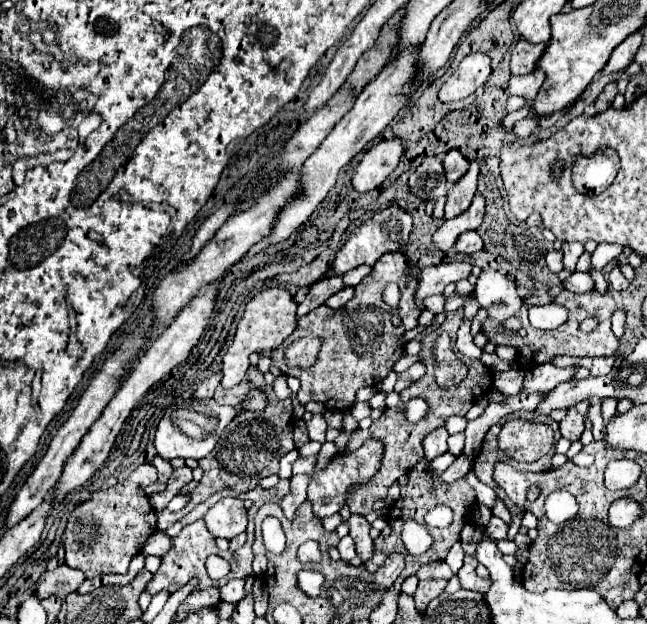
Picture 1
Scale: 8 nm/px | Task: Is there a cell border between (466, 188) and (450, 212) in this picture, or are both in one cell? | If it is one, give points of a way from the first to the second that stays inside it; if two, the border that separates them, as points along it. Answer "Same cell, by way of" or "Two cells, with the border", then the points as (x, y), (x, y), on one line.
Same cell, by way of (451, 197)

